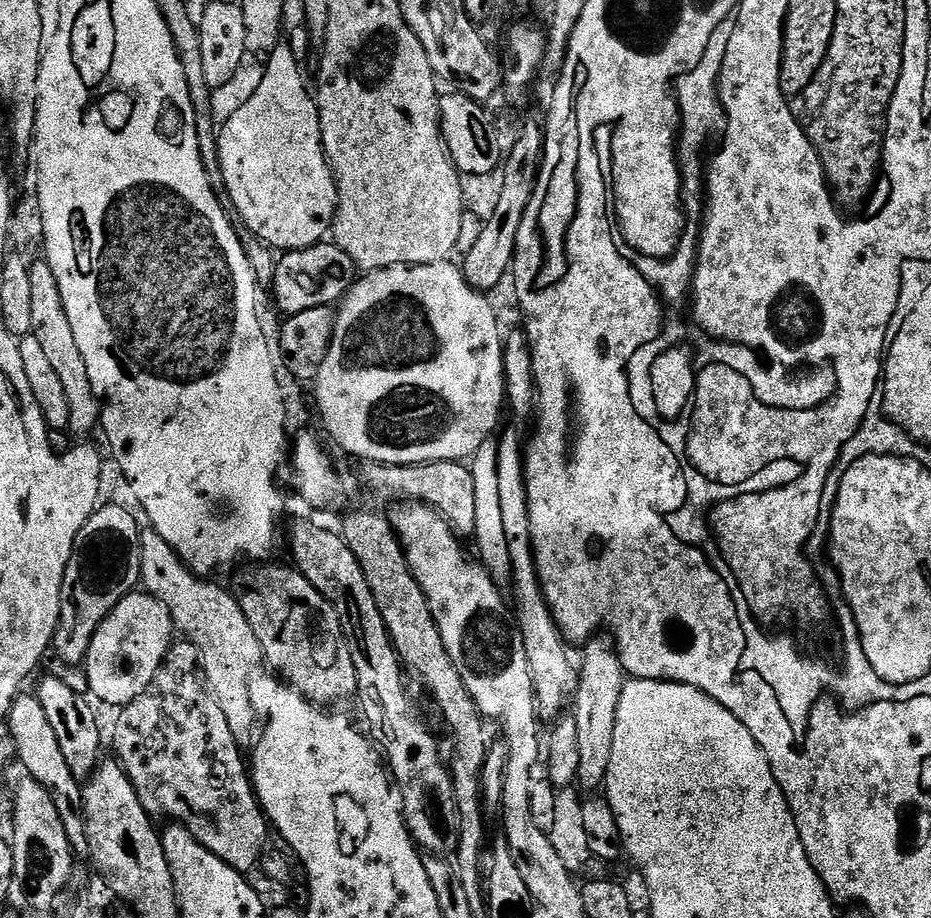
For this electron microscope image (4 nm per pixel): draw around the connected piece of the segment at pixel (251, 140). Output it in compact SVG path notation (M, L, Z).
M281 42L277 49L266 57L266 63L263 65L264 77L258 85L258 90L251 94L249 101L240 110L235 111L232 118L222 124L218 132L222 174L226 182L226 190L236 207L238 220L244 223L243 227L251 232L257 240L267 244L269 249L277 250L276 248L280 248L281 253L297 252L303 248L309 248L321 243L332 231L332 222L336 218L336 203L338 202L336 178L332 175L332 165L329 164L328 158L324 154L322 130L320 129L320 112L316 108L316 102L310 88L308 92L308 84L304 81L300 68L302 68L302 64L301 61L294 58L294 50L290 50L288 43Z

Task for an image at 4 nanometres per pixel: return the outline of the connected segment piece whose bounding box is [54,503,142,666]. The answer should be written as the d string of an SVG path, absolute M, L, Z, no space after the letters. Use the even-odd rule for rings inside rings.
M108 504L97 507L96 513L82 526L76 544L72 548L72 557L66 566L66 574L62 582L60 595L60 625L56 627L54 641L54 656L64 664L83 665L88 656L90 642L98 630L98 626L122 602L122 598L137 591L140 579L140 533L141 525L136 525L136 520L120 504Z

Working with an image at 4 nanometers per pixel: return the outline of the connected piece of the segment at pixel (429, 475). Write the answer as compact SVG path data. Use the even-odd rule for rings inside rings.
M432 460L428 464L410 464L407 466L376 466L371 469L368 480L380 492L388 496L400 496L396 498L407 498L412 502L426 504L435 508L441 516L447 520L452 531L461 538L468 538L473 535L474 526L474 479L471 477L471 470L467 463L459 460Z

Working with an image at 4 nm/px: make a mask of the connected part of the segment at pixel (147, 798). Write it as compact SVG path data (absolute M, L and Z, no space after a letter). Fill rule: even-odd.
M186 639L173 643L172 647L168 649L168 656L162 662L158 674L154 674L154 682L150 682L148 689L142 694L138 694L138 698L134 698L134 702L123 705L119 712L120 717L117 718L116 725L112 728L112 748L116 751L114 756L120 767L124 769L124 773L130 778L130 782L134 786L134 790L148 815L153 818L169 816L167 818L169 821L186 825L192 837L202 846L206 846L206 850L210 850L218 858L222 858L222 862L226 862L231 868L239 872L251 873L251 868L256 868L265 855L263 852L264 847L268 844L270 825L268 817L264 815L264 811L260 808L259 800L256 799L256 789L252 787L252 777L249 765L246 763L245 753L244 756L240 753L240 748L242 748L241 741L234 738L234 734L230 730L230 722L226 722L226 714L222 714L218 702L208 690L208 685L200 667L198 646L194 646Z

